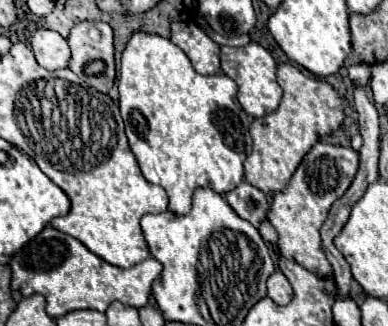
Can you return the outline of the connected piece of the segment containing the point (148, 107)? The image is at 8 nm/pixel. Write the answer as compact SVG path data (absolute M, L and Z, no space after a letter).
M136 31L136 33L130 37L130 41L128 41L128 45L126 45L124 53L122 53L122 69L120 69L120 83L118 83L118 87L120 87L120 103L118 103L118 107L120 107L122 121L124 121L124 125L126 125L126 137L128 137L128 141L130 141L130 149L132 149L134 155L136 155L136 161L138 161L138 165L140 165L140 169L142 169L144 179L146 179L148 183L152 183L152 185L160 185L160 187L166 191L166 195L168 195L168 209L170 209L172 213L176 213L176 215L186 215L186 213L190 211L190 205L192 205L192 193L194 193L194 189L198 189L198 187L210 187L210 189L214 189L218 195L226 195L228 191L232 191L232 189L244 179L244 165L242 165L242 163L244 163L244 159L248 157L248 153L252 151L252 137L250 137L250 131L248 131L248 127L250 127L250 117L248 117L248 115L244 113L244 109L240 107L240 103L238 103L238 99L236 99L236 83L234 83L230 77L226 77L224 73L200 75L200 73L194 71L190 59L184 55L184 51L182 51L180 47L176 47L170 39L164 39L164 37L160 37L160 35L148 35L148 33Z

